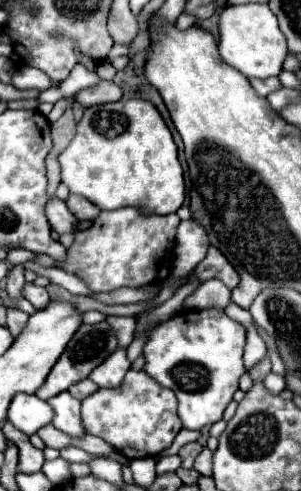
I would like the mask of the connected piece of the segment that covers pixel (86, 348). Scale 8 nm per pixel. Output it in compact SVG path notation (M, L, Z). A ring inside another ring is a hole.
M108 322L80 326L80 330L76 332L76 336L72 338L72 342L66 346L64 354L56 362L56 366L50 370L46 382L40 386L40 390L36 390L36 396L42 398L42 400L48 400L48 398L52 398L52 396L68 390L68 386L72 386L72 382L80 382L80 380L88 378L88 374L98 364L102 364L112 354L112 350L116 350L116 348L118 348L118 340L116 340L116 334L114 334L114 330L110 328Z

